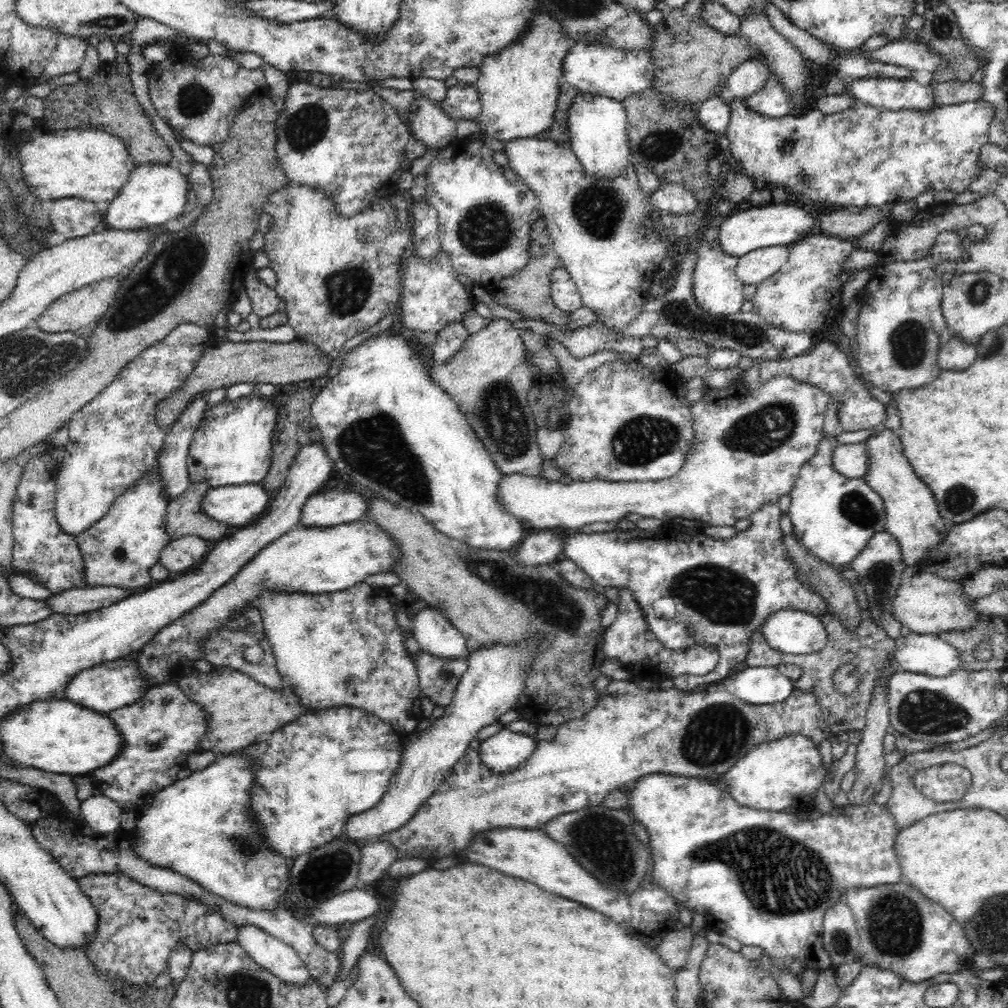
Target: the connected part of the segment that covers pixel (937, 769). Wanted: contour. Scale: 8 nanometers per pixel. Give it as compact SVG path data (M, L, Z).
M942 764L918 770L912 783L926 798L934 802L960 800L970 784L971 772L960 765Z

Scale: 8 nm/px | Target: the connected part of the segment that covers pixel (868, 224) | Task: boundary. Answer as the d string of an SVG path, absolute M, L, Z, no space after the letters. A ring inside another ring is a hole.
M876 206L846 208L826 214L822 216L822 232L848 239L868 234L884 218L880 208Z

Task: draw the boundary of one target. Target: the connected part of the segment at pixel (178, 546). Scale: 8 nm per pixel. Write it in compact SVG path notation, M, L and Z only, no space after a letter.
M182 536L170 540L170 544L164 546L159 562L175 577L196 568L210 549L211 543L208 540L197 536Z

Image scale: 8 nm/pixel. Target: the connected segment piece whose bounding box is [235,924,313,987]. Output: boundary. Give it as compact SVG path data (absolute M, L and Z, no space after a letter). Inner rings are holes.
M245 924L237 929L235 941L256 966L296 987L305 985L308 979L313 979L298 953L284 941L278 940L256 925Z

